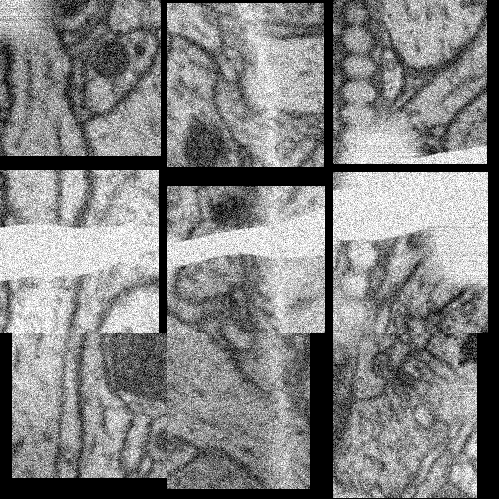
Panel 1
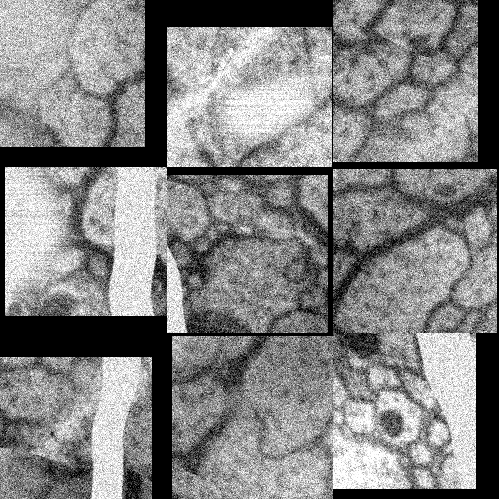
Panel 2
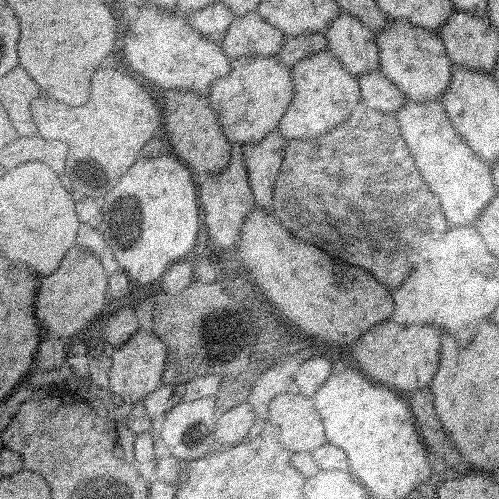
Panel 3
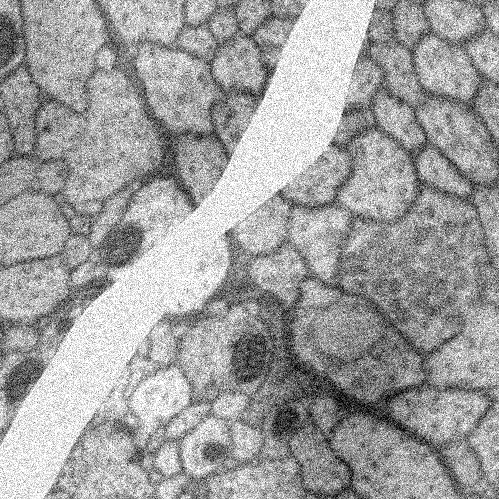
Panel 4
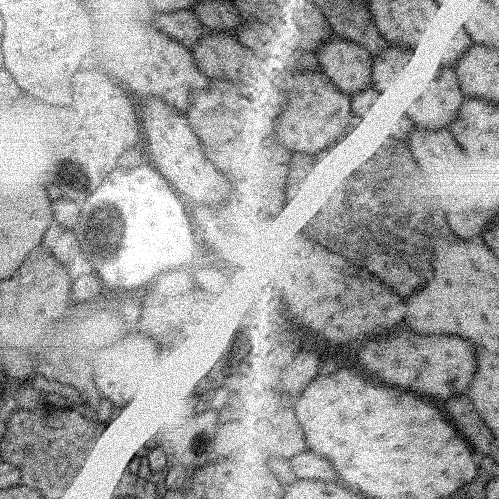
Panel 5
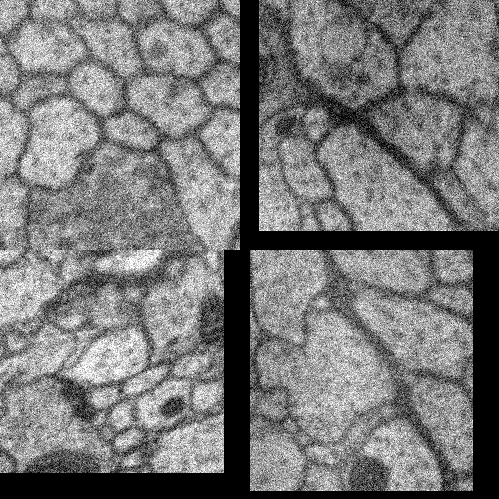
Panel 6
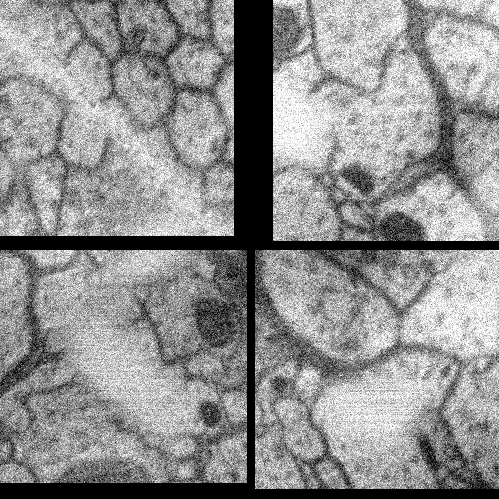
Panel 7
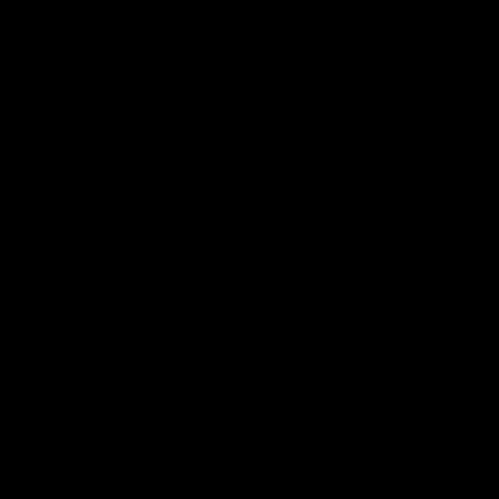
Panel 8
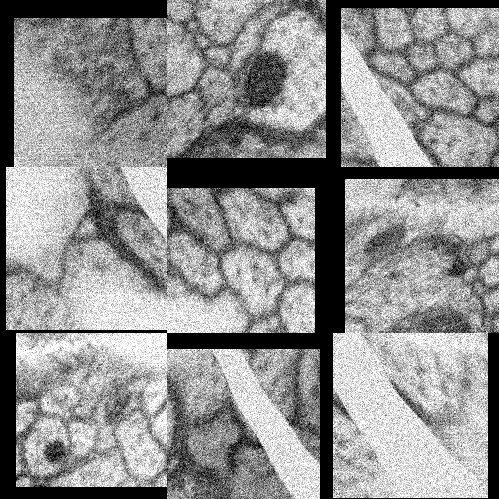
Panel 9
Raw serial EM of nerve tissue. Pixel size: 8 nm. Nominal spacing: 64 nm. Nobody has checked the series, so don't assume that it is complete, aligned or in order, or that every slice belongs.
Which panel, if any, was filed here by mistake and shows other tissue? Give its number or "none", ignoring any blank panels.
1

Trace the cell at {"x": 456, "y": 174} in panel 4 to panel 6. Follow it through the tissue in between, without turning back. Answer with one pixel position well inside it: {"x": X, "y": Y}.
{"x": 126, "y": 129}

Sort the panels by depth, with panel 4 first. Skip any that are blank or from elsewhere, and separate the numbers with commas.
4, 9, 6, 7, 2, 5, 3

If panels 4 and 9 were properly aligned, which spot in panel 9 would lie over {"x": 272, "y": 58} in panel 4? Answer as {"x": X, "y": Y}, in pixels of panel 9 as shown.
{"x": 485, "y": 95}

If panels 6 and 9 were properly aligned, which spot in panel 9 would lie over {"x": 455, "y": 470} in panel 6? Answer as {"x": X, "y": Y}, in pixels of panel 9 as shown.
{"x": 189, "y": 413}

